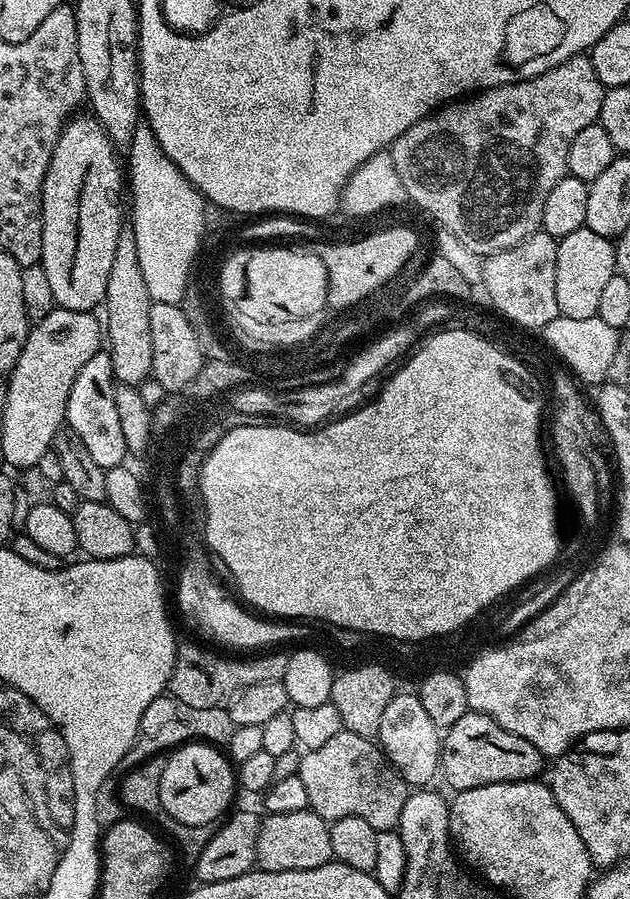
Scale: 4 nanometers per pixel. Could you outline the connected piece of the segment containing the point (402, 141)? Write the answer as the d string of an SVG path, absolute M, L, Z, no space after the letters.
M587 55L572 56L565 64L559 64L556 68L546 70L546 74L538 74L529 80L514 82L513 84L503 84L497 88L485 88L467 98L461 98L455 102L449 102L443 108L437 108L430 116L425 116L410 130L392 143L390 149L394 158L394 170L398 170L398 178L402 180L404 195L409 201L420 207L421 213L436 219L442 227L450 230L451 236L458 238L466 250L470 250L478 257L487 258L496 252L501 252L507 248L520 244L528 236L534 235L540 228L542 222L542 206L546 206L546 194L554 190L554 186L564 176L569 175L568 155L570 154L570 142L574 142L574 137L578 135L578 130L586 130L586 126L597 123L602 110L602 98L606 89L598 74L594 70L591 59Z

